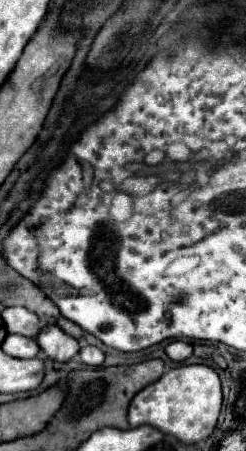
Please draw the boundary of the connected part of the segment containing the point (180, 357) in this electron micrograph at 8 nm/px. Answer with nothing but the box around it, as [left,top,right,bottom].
[165,341,193,361]

